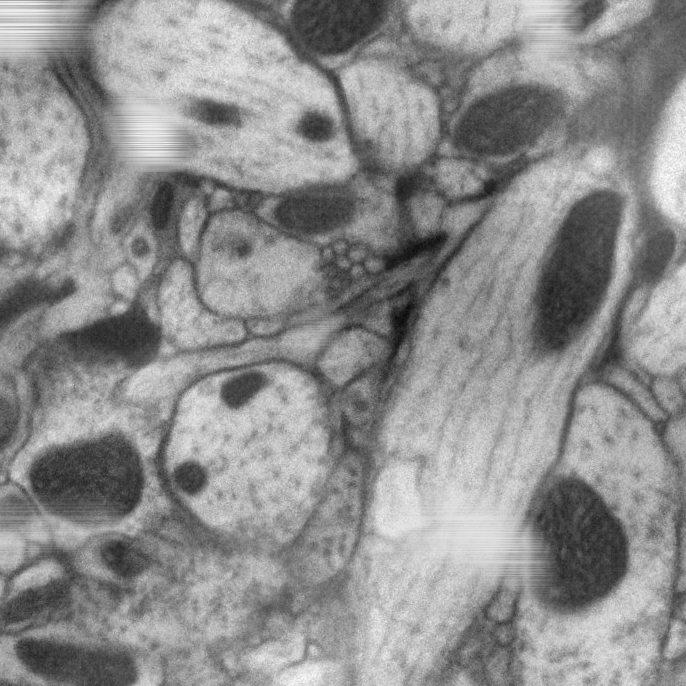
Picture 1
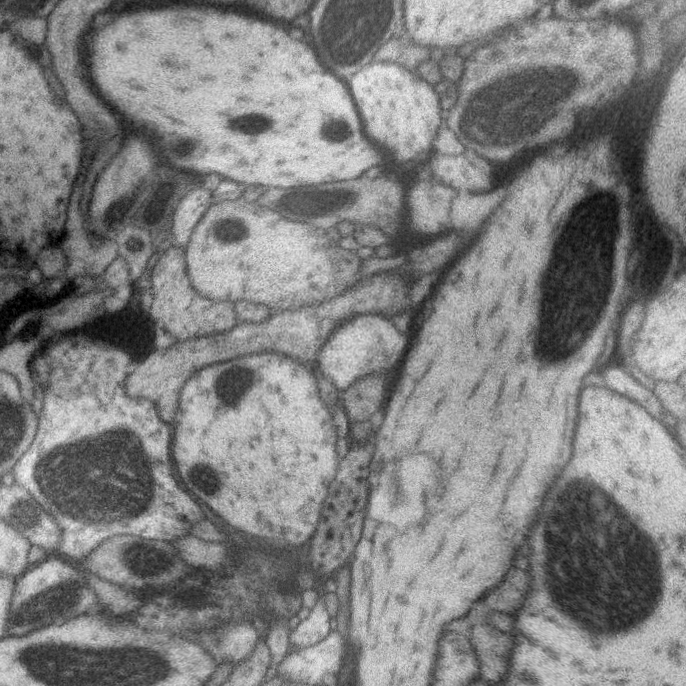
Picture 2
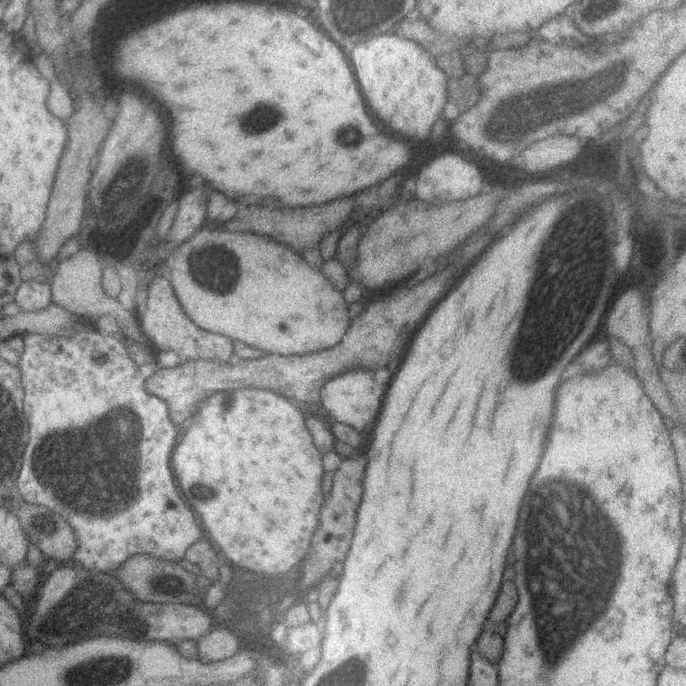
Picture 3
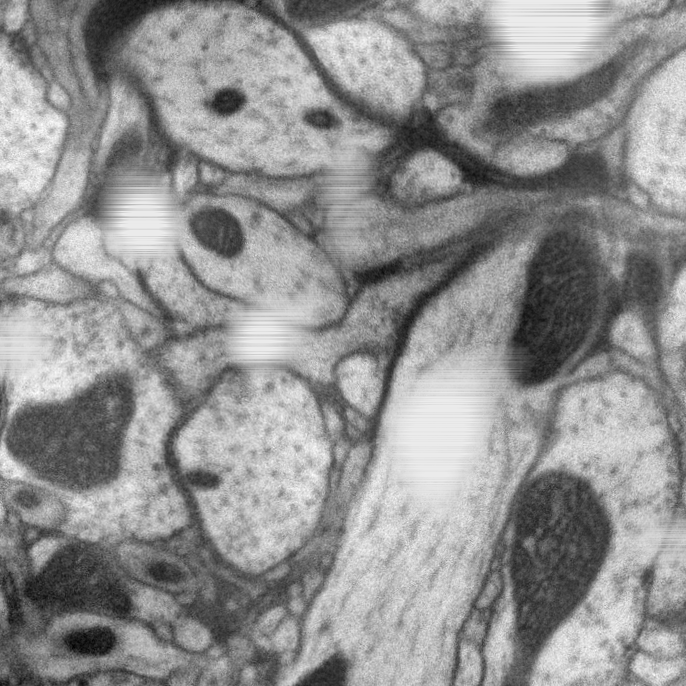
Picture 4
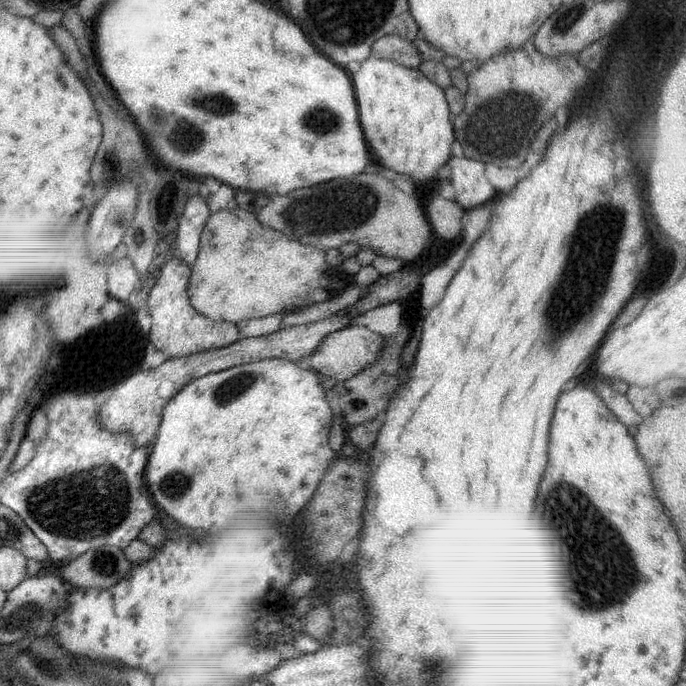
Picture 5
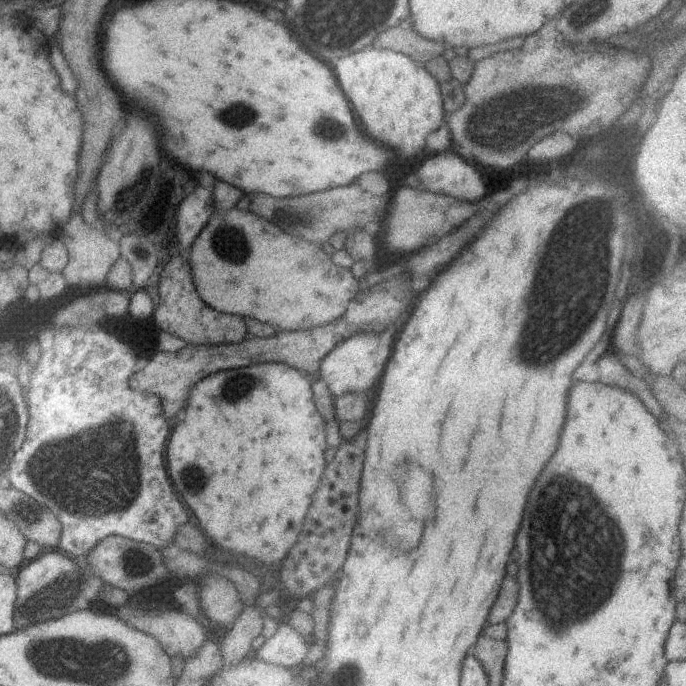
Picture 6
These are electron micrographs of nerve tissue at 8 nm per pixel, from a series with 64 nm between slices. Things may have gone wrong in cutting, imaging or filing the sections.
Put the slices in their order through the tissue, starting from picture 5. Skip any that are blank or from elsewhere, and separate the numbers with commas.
5, 1, 2, 6, 3, 4

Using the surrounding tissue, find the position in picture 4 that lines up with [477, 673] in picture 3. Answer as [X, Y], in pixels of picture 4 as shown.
[464, 660]

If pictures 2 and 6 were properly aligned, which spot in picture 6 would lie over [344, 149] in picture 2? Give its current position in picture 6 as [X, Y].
[332, 149]

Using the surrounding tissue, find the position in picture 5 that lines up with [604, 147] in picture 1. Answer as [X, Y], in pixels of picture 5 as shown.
[598, 158]

